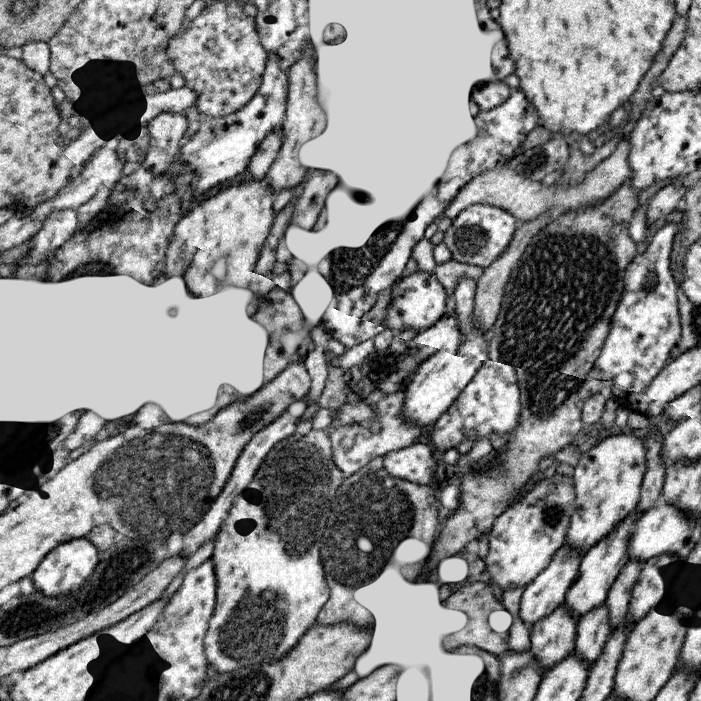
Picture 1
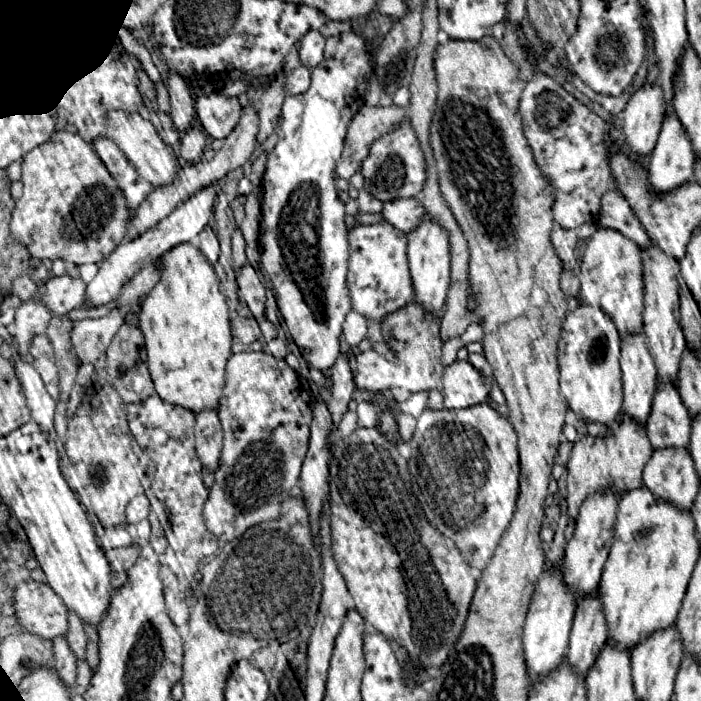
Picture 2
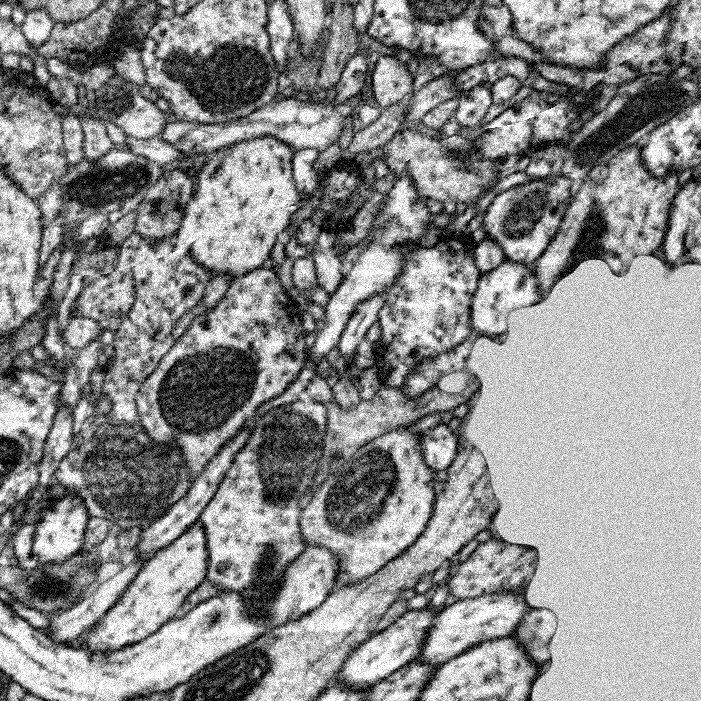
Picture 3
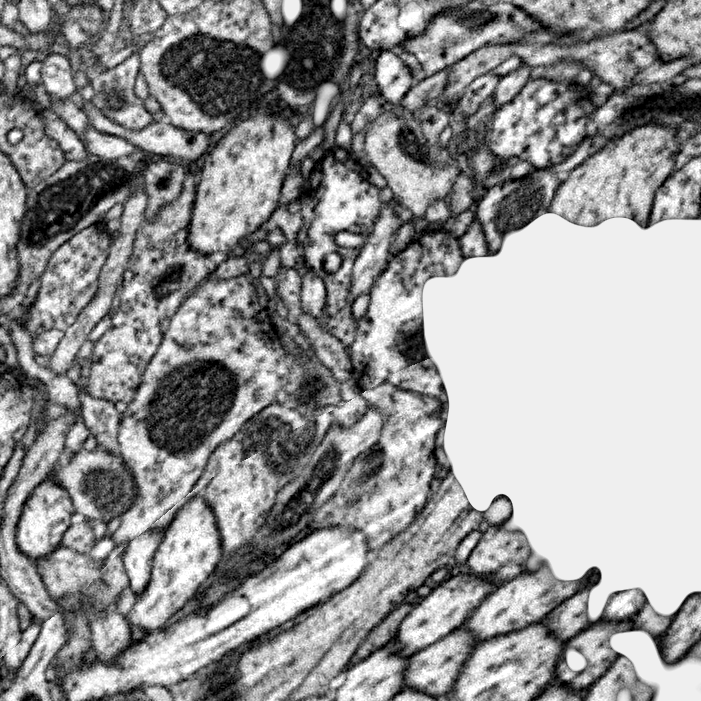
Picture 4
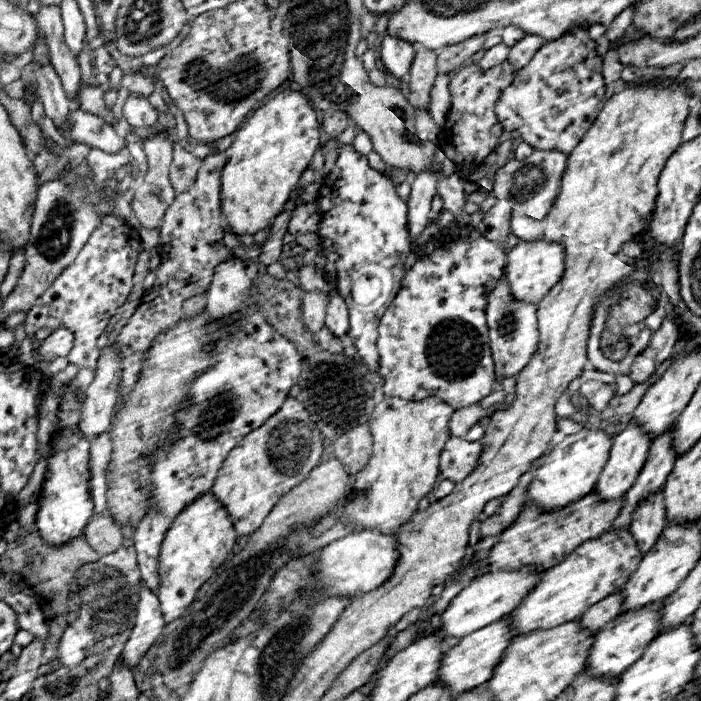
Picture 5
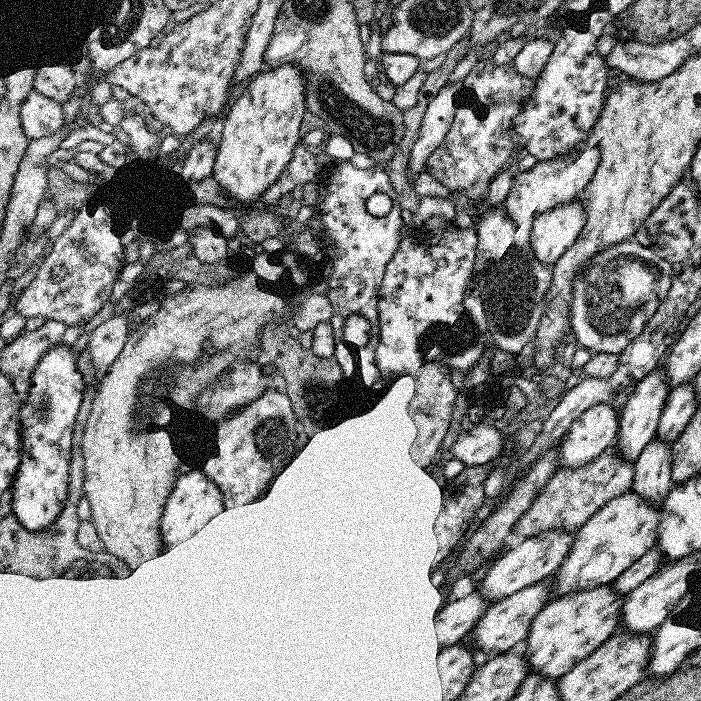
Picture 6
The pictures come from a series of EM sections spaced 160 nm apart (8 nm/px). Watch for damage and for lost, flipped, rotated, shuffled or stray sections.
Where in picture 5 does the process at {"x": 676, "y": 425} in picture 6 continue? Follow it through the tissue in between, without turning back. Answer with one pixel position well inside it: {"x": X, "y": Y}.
{"x": 661, "y": 456}

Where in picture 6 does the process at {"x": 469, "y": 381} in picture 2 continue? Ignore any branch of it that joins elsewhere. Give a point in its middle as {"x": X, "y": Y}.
{"x": 479, "y": 445}

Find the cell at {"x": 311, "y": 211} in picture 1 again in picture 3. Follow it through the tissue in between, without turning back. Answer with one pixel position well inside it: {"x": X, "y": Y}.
{"x": 327, "y": 266}

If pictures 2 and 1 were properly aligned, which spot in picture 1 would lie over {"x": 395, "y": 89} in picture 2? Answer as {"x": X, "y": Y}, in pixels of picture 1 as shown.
{"x": 538, "y": 170}

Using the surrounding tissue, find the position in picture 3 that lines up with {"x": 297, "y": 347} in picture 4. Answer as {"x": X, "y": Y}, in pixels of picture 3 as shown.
{"x": 316, "y": 337}

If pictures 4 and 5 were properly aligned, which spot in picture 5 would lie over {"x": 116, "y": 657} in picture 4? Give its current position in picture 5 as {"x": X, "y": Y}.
{"x": 116, "y": 671}

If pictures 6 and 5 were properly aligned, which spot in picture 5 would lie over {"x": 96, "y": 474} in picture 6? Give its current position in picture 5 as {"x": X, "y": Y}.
{"x": 114, "y": 474}

